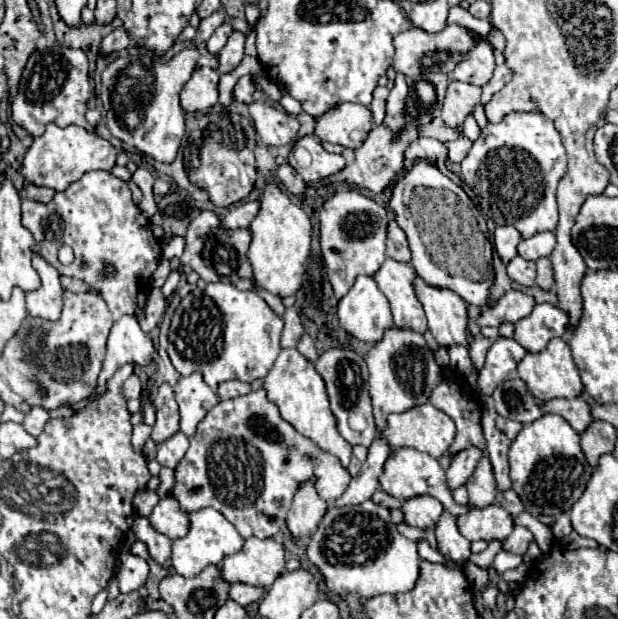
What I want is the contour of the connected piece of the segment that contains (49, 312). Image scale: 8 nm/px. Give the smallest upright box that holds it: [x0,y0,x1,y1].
[26,255,64,321]

